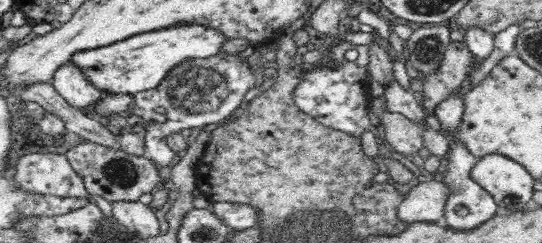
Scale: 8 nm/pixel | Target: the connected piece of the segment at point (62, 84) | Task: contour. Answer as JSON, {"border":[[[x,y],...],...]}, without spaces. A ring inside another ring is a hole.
{"border":[[[70,60],[55,70],[54,89],[73,107],[82,112],[101,100],[101,90],[95,88],[81,72],[77,64]]]}

